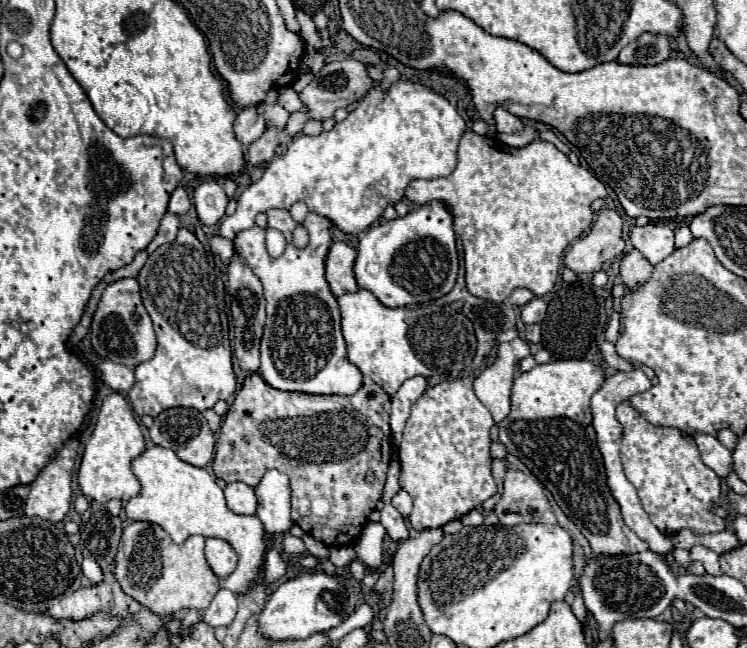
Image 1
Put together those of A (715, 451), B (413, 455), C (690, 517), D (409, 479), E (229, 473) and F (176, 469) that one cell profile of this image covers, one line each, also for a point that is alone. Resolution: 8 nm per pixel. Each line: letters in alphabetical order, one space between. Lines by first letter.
A
B D
C
E
F

